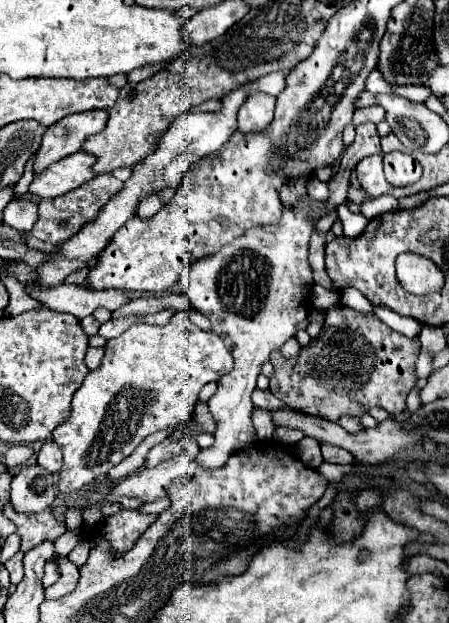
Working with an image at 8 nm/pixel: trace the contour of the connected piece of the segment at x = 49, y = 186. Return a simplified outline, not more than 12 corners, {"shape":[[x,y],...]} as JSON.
{"shape":[[64,156],[34,176],[28,194],[66,194],[94,178],[94,156]]}

